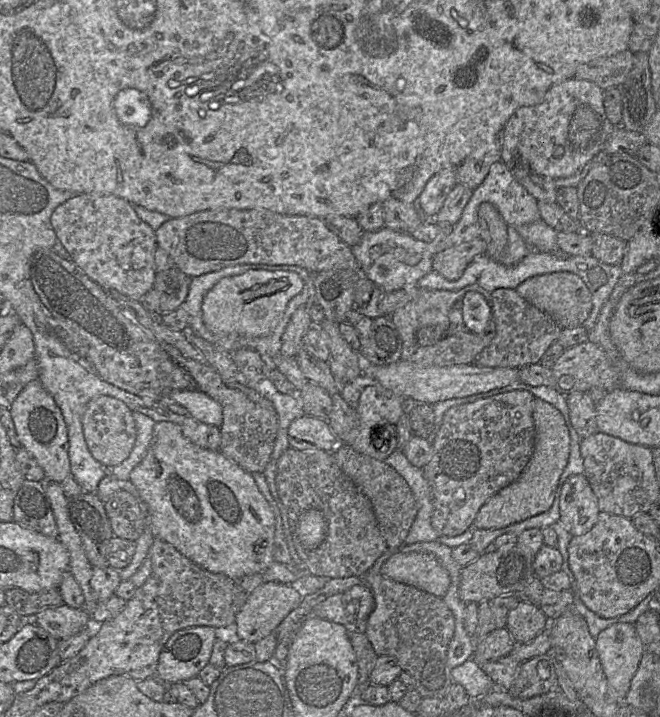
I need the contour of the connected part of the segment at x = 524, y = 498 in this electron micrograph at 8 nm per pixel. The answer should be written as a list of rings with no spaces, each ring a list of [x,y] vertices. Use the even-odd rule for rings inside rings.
[[[535,397],[533,402],[535,444],[532,456],[518,479],[489,498],[479,509],[472,527],[498,529],[547,511],[554,500],[559,478],[570,455],[570,433],[562,413]]]

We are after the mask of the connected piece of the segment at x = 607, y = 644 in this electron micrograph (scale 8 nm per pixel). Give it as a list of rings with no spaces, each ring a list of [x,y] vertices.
[[[617,622],[602,630],[596,650],[609,685],[624,701],[643,652],[634,623]]]

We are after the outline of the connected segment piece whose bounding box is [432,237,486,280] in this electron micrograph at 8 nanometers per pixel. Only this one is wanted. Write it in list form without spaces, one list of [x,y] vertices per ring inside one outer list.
[[[480,237],[462,242],[437,253],[432,270],[448,280],[458,279],[474,257],[485,252],[486,243]]]

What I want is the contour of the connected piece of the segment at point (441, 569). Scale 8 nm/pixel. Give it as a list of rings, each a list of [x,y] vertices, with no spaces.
[[[400,548],[382,565],[380,573],[443,598],[450,586],[447,569],[433,554],[402,552]]]

